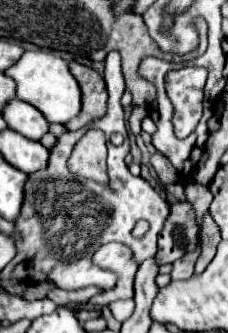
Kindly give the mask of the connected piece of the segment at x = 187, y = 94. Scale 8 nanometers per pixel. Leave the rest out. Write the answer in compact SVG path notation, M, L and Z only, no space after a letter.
M186 65L166 75L166 93L174 105L174 133L188 137L202 117L204 87L208 72L205 68Z

